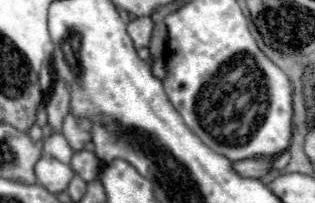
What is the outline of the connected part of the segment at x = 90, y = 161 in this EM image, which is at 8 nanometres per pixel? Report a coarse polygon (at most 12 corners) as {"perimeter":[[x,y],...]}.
{"perimeter":[[90,151],[72,157],[72,169],[88,183],[98,177],[100,159]]}

